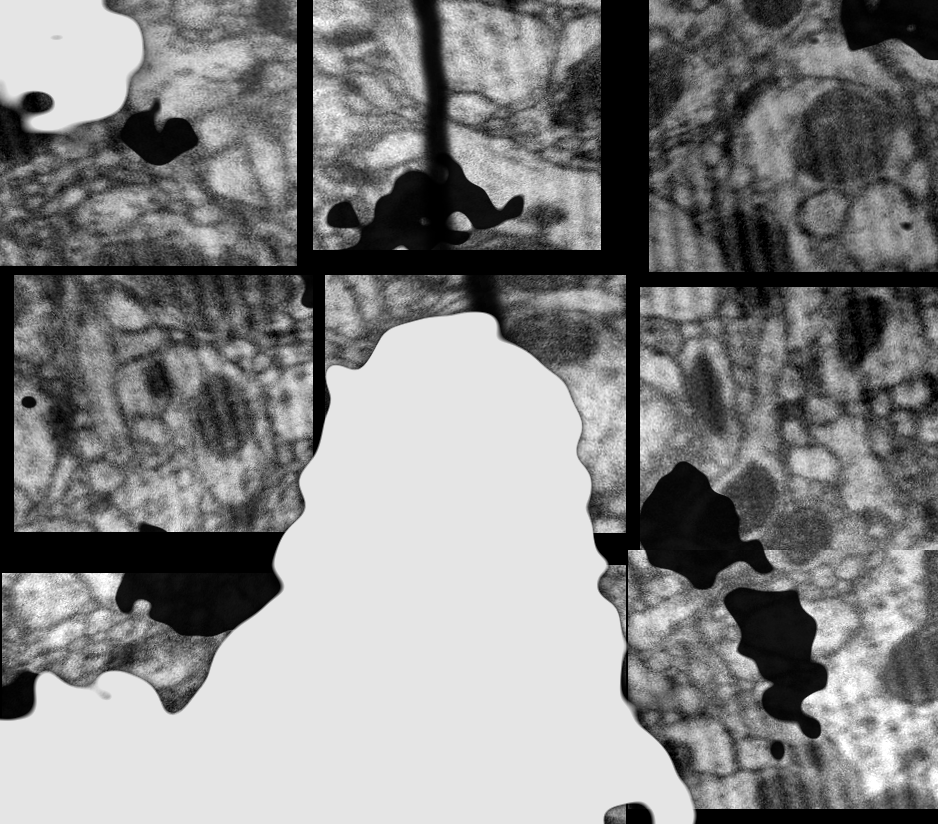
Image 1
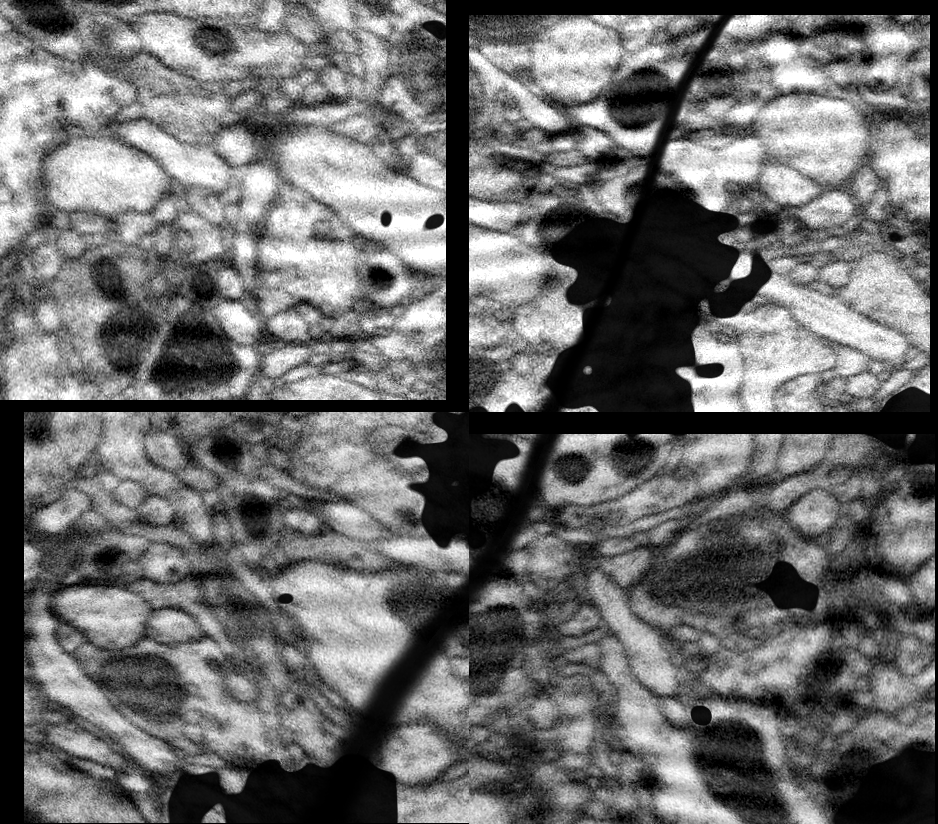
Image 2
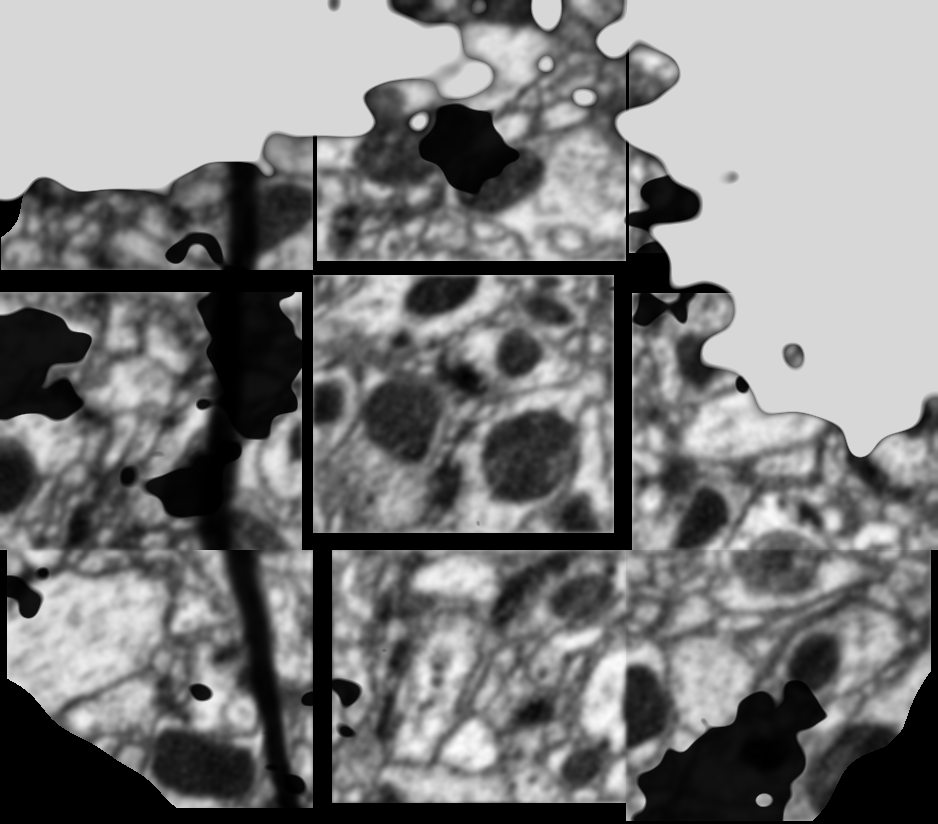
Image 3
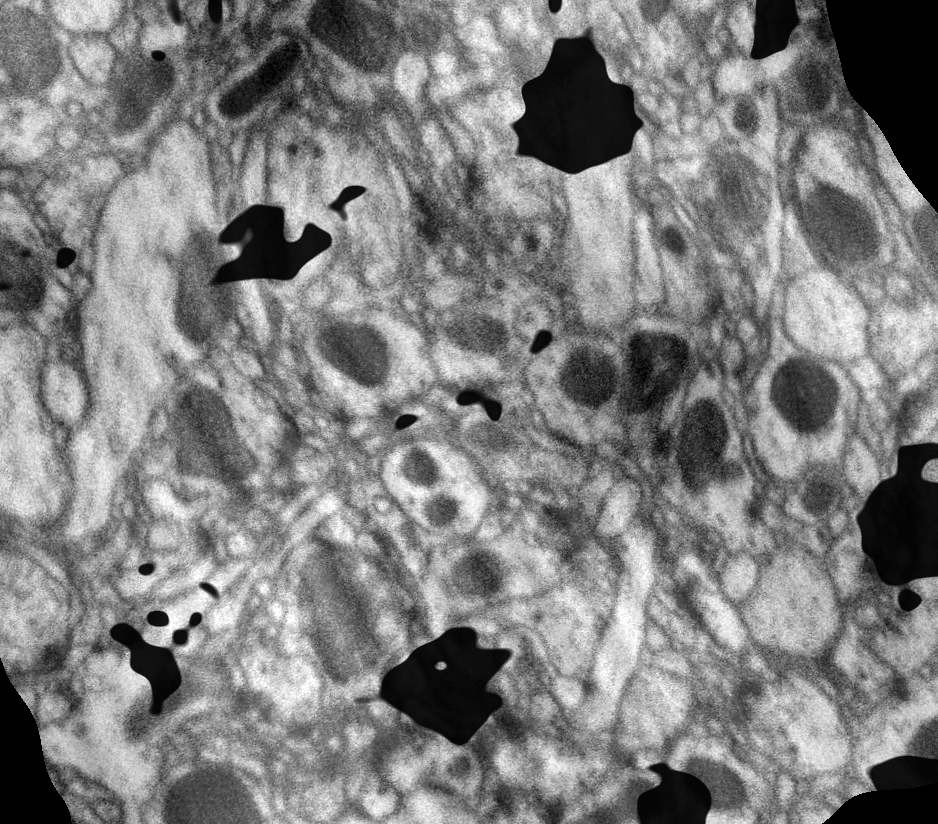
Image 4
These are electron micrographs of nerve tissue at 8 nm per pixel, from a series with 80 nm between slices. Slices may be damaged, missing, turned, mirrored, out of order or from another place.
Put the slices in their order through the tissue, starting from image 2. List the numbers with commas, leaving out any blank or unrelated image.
2, 4, 1, 3

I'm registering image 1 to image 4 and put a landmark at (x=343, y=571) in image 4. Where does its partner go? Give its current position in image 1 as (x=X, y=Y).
(x=255, y=291)

